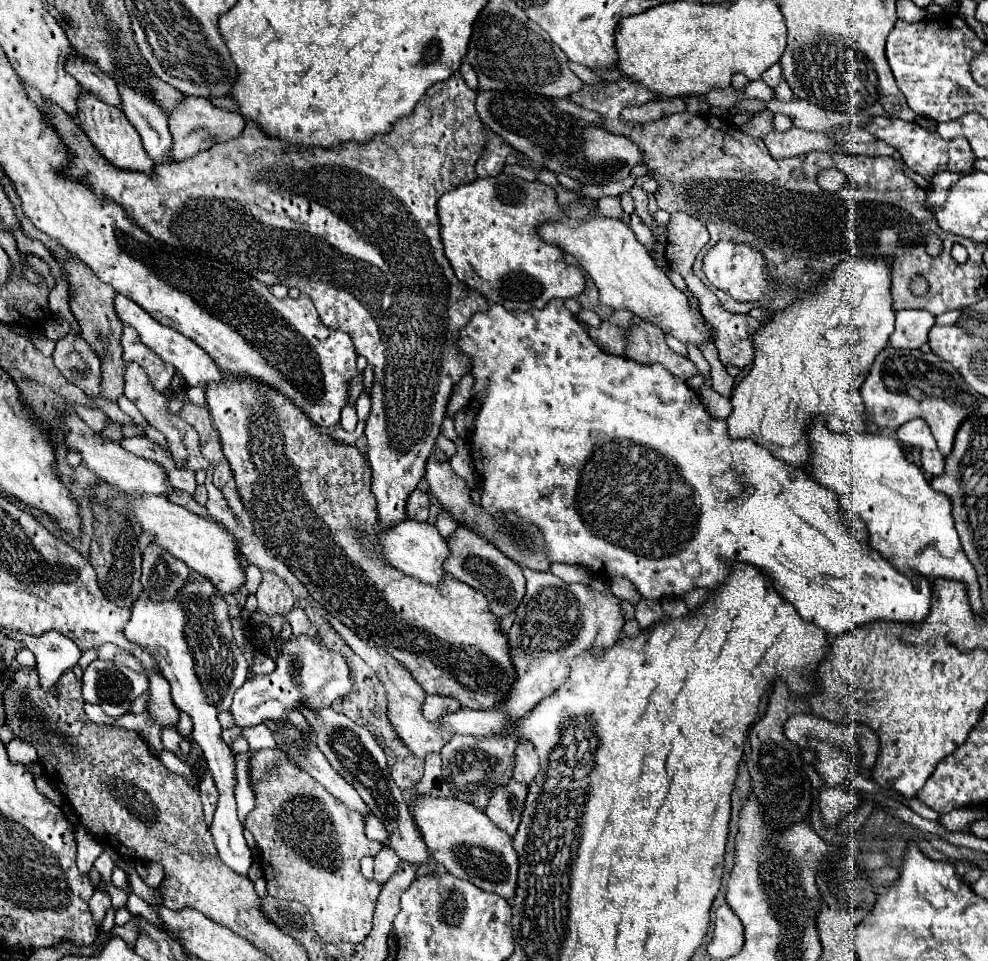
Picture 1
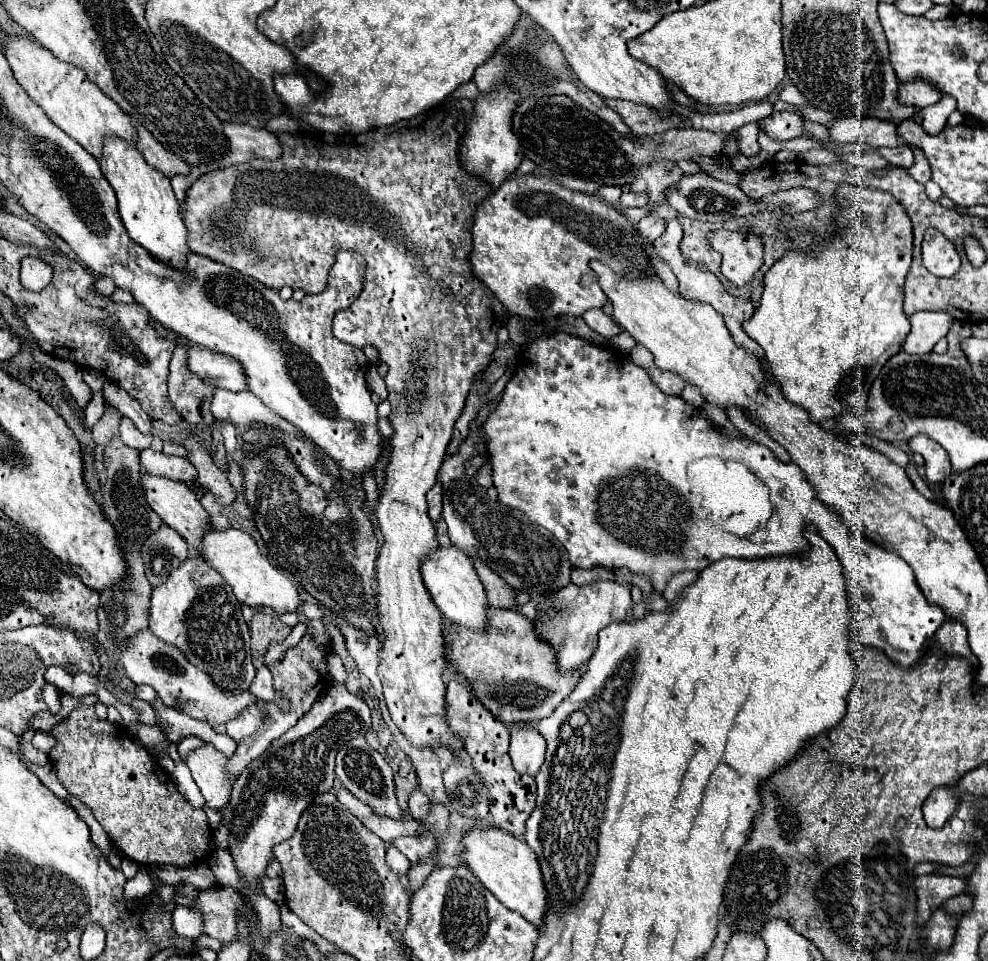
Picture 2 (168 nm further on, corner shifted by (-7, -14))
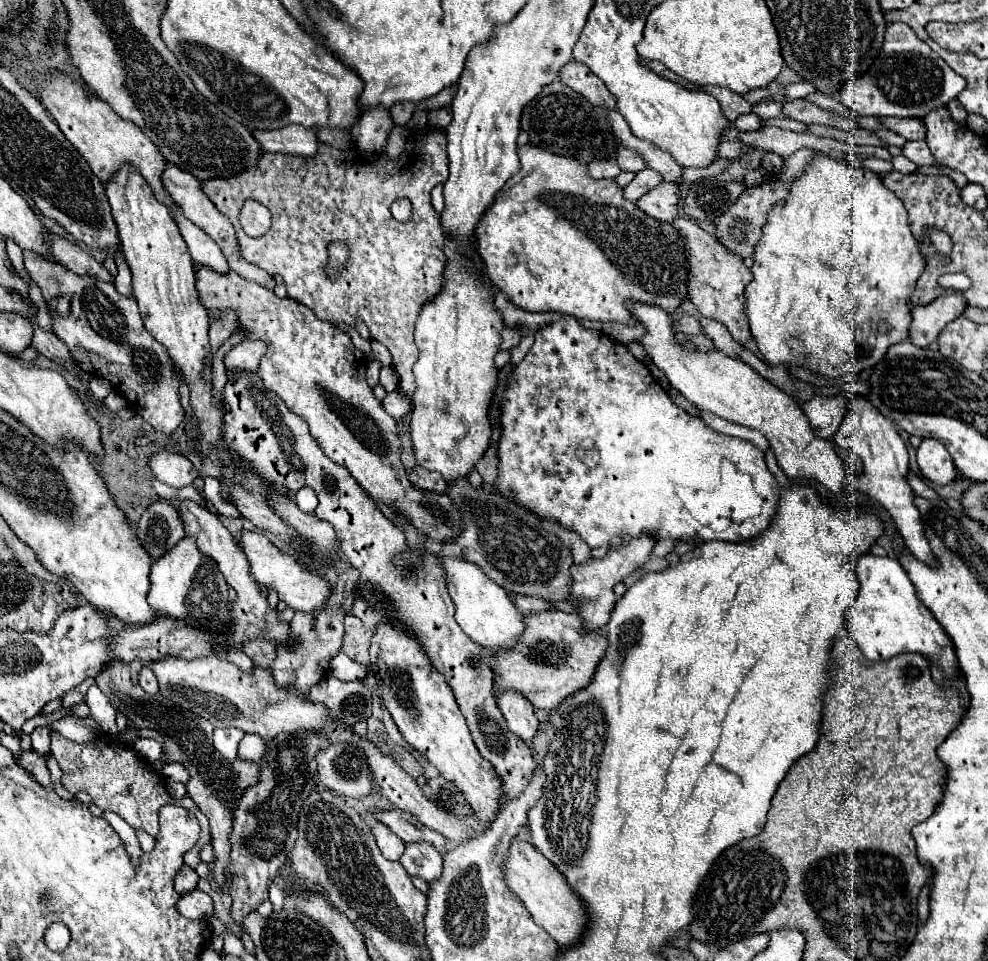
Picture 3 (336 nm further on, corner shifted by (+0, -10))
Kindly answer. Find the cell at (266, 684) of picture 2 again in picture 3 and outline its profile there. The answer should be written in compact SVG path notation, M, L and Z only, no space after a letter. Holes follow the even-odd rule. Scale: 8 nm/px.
M234 649L234 651L230 651L228 655L226 655L226 659L230 661L230 663L234 663L240 671L244 671L244 673L252 673L252 669L254 669L254 663L240 651L240 649Z

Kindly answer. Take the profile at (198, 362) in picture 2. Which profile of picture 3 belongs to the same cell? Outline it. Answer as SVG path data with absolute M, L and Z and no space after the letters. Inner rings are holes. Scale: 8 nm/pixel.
M244 341L244 343L234 345L224 355L224 365L226 365L228 377L236 377L242 371L256 371L262 355L264 355L264 343Z

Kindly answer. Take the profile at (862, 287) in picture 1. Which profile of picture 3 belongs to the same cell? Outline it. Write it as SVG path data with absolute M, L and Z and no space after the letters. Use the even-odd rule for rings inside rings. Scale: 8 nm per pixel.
M818 155L812 159L810 167L792 183L790 195L784 203L774 205L768 223L762 229L762 239L756 243L756 253L754 253L754 265L752 265L752 275L754 279L746 287L746 319L752 331L752 337L756 339L756 345L760 353L764 355L764 361L772 367L786 365L786 367L804 367L816 377L824 379L846 379L846 377L862 377L870 369L868 363L880 361L888 347L894 343L902 343L908 339L908 325L910 325L910 293L914 291L916 279L922 275L924 269L924 257L918 251L916 239L908 227L908 213L902 205L902 201L882 185L880 177L872 171L864 169L854 169L848 165L842 165L830 157Z

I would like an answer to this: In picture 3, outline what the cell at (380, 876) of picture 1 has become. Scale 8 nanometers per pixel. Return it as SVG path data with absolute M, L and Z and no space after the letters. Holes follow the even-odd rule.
M374 823L372 825L372 833L376 837L376 843L378 843L382 855L388 861L398 861L402 857L402 853L404 853L404 841L400 837L396 837L386 825Z

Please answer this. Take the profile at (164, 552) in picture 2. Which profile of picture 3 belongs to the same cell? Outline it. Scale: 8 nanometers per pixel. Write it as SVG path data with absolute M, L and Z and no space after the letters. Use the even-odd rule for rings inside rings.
M168 501L152 503L138 521L138 543L150 553L152 563L160 559L168 549L172 549L180 539L184 539L182 521Z

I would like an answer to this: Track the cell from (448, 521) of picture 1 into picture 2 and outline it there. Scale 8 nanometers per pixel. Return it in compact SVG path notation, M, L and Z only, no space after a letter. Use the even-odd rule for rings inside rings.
M473 559L473 563L487 589L489 605L499 607L499 609L513 609L517 605L517 601L515 601L517 593L507 583L503 583L503 579L499 579L499 575L495 575L485 563L479 563L477 559Z

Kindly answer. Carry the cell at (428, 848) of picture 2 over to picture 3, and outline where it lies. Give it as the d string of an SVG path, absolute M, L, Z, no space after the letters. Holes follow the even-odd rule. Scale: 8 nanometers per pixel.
M408 843L404 855L400 857L400 863L402 863L402 867L404 867L410 875L422 877L424 881L434 881L434 879L438 879L440 873L442 873L442 855L440 855L440 853L436 851L436 847L432 847L430 843Z

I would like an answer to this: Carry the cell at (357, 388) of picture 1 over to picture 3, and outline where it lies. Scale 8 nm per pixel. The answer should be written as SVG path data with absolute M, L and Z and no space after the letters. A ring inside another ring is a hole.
M382 367L380 369L380 385L386 389L386 393L392 393L398 389L398 377L392 367Z

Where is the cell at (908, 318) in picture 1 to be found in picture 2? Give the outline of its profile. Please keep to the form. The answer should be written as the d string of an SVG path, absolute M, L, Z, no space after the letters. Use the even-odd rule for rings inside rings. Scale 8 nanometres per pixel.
M917 311L911 319L911 333L905 339L903 349L907 353L929 353L933 351L935 343L943 339L951 325L953 325L953 315L945 311Z

